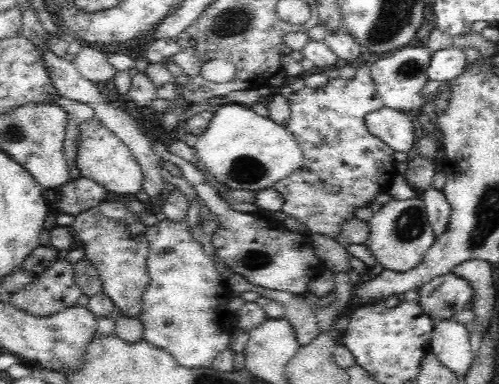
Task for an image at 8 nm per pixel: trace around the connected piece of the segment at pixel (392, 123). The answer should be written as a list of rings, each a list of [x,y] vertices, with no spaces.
[[[384,107],[369,112],[365,116],[365,123],[370,134],[383,140],[396,152],[412,150],[416,136],[409,112]]]

